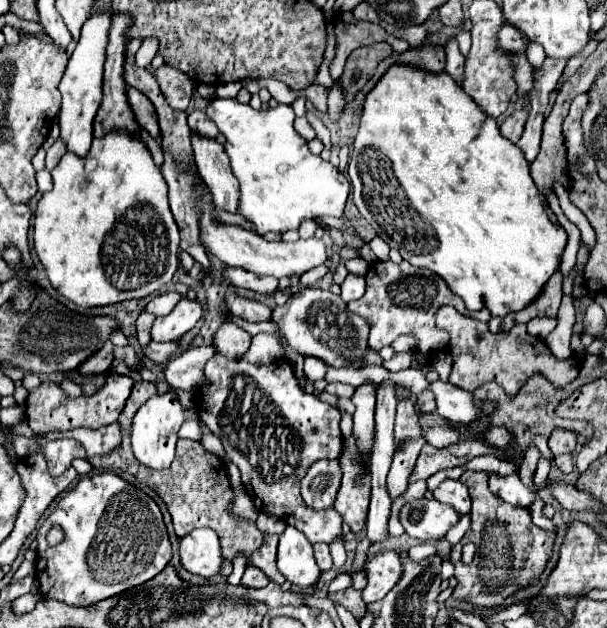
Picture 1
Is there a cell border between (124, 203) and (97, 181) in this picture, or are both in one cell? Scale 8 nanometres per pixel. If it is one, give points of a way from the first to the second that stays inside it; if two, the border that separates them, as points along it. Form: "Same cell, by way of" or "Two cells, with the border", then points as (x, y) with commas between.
Same cell, by way of (111, 190)

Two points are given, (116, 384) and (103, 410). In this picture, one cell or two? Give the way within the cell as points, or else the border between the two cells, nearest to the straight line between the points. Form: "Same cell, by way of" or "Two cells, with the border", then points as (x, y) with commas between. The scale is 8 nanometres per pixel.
Same cell, by way of (102, 399)

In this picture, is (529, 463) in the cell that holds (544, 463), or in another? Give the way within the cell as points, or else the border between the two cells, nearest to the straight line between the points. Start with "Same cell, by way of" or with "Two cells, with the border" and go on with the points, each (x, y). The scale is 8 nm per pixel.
Two cells, with the border (538, 488), (538, 486), (536, 486), (533, 481), (533, 475), (535, 475), (537, 463), (541, 456)

